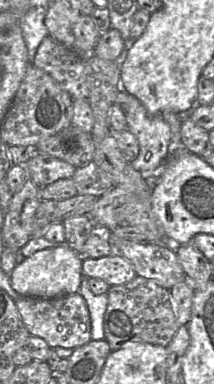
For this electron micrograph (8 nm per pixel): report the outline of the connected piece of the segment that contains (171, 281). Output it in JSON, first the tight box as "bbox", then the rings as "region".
{"bbox":[109,231,188,290],"region":[[[109,231],[109,241],[115,251],[134,266],[138,276],[151,279],[169,290],[188,279],[177,253],[167,246],[127,241],[116,237],[112,231]]]}

